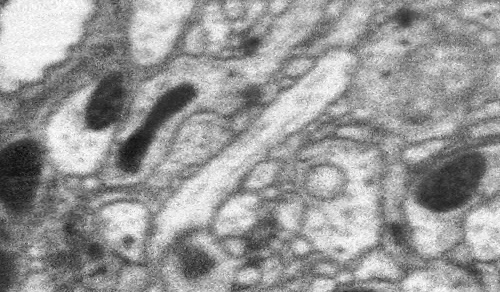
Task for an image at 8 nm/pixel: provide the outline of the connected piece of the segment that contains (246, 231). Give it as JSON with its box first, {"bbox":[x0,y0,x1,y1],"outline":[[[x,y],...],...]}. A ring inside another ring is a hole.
{"bbox":[212,190,268,240],"outline":[[[238,190],[220,207],[212,225],[212,233],[216,233],[220,240],[253,239],[254,231],[266,223],[262,217],[264,209],[260,209],[262,203],[268,201],[260,201],[260,193]]]}

